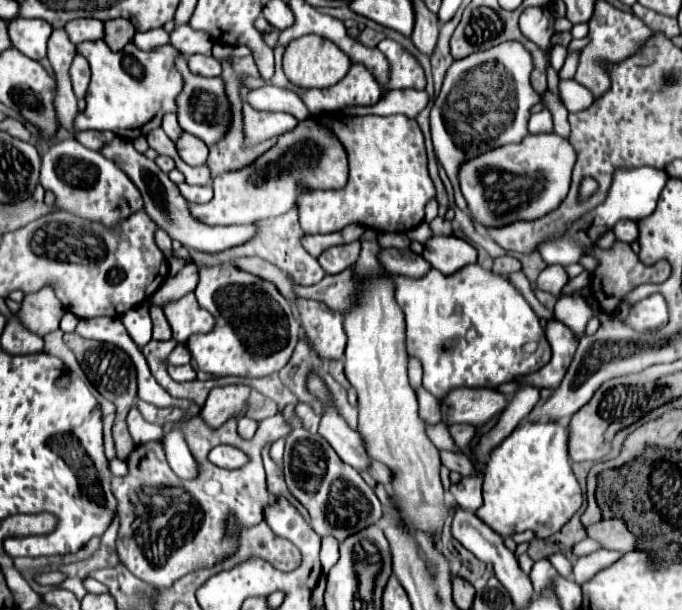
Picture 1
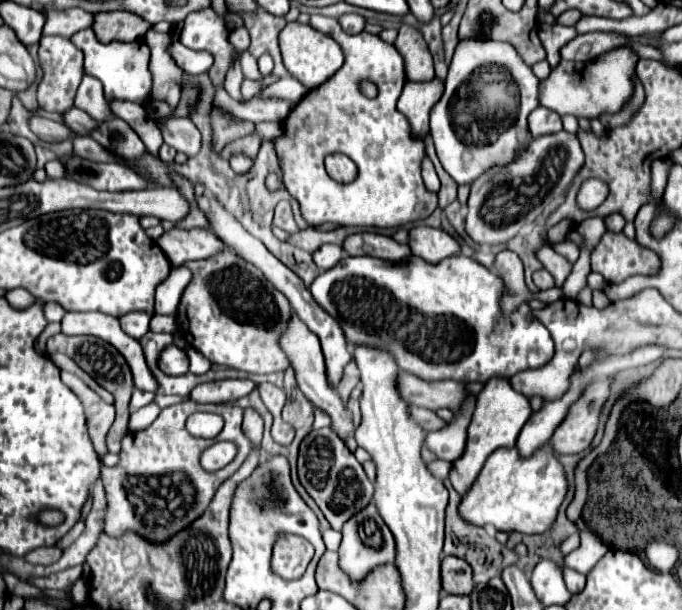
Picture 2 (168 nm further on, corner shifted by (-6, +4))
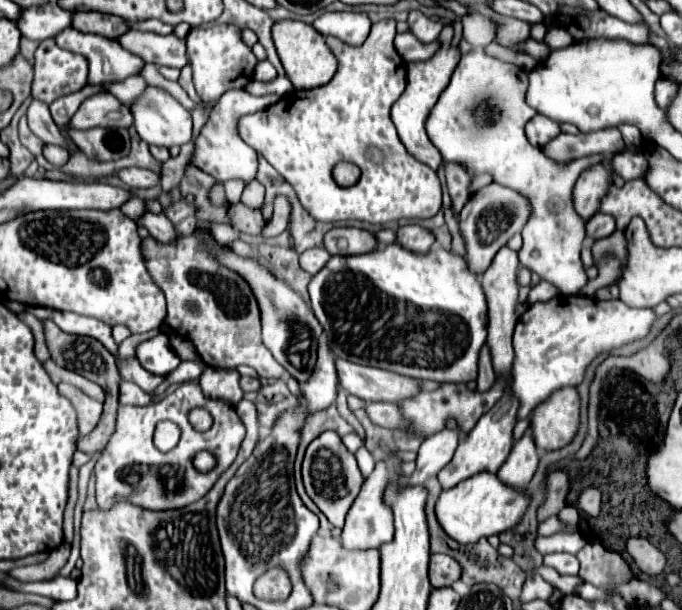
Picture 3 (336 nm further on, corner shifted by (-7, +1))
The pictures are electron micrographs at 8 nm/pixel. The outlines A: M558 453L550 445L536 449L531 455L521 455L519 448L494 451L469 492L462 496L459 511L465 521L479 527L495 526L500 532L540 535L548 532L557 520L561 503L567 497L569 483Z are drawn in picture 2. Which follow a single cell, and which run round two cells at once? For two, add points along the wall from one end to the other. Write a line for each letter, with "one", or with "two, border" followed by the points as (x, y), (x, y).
A: one

